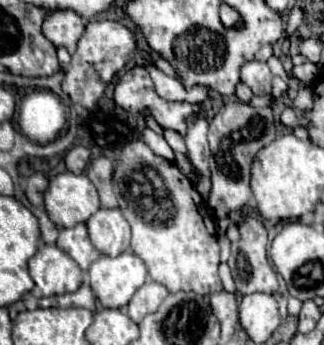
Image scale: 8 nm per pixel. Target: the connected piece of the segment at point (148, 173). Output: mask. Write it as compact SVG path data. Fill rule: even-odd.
M140 139L130 141L122 147L120 155L114 159L112 185L118 197L118 207L132 227L132 251L146 263L150 279L166 285L166 289L172 293L194 291L194 293L208 295L214 291L222 291L222 281L218 277L220 247L218 247L212 215L204 205L204 199L200 197L200 193L172 161L156 155Z

